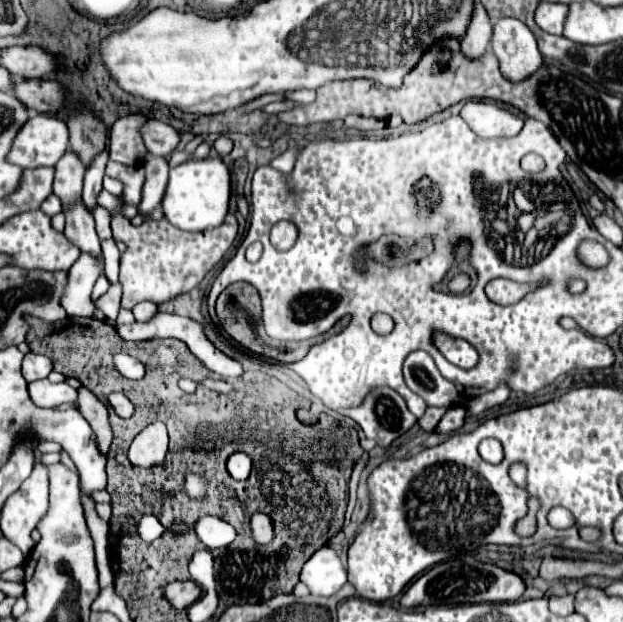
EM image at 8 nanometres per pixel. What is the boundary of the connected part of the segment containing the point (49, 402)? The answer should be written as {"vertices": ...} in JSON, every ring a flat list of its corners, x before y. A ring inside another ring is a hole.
{"vertices":[[37,379,27,385,27,391,37,407,57,407,77,399,77,391,71,389,65,381,51,383,49,379]]}

